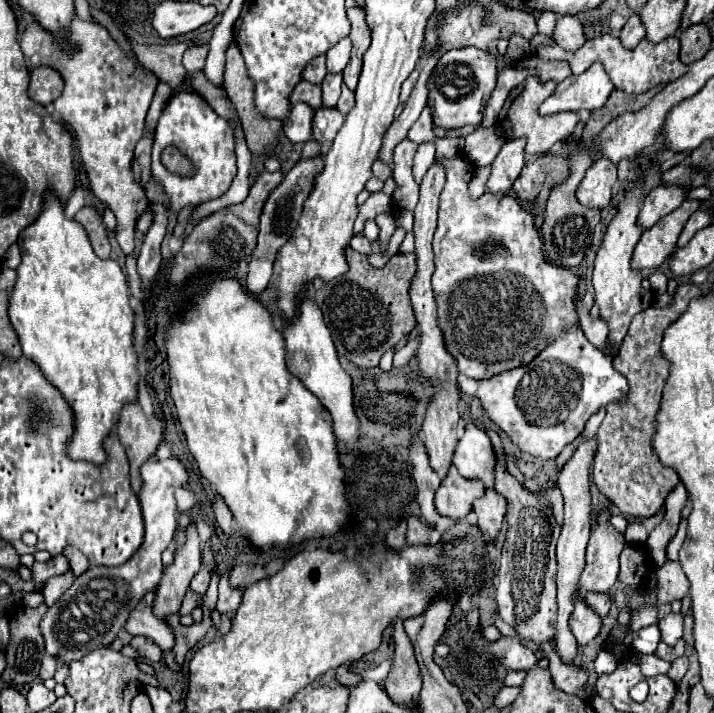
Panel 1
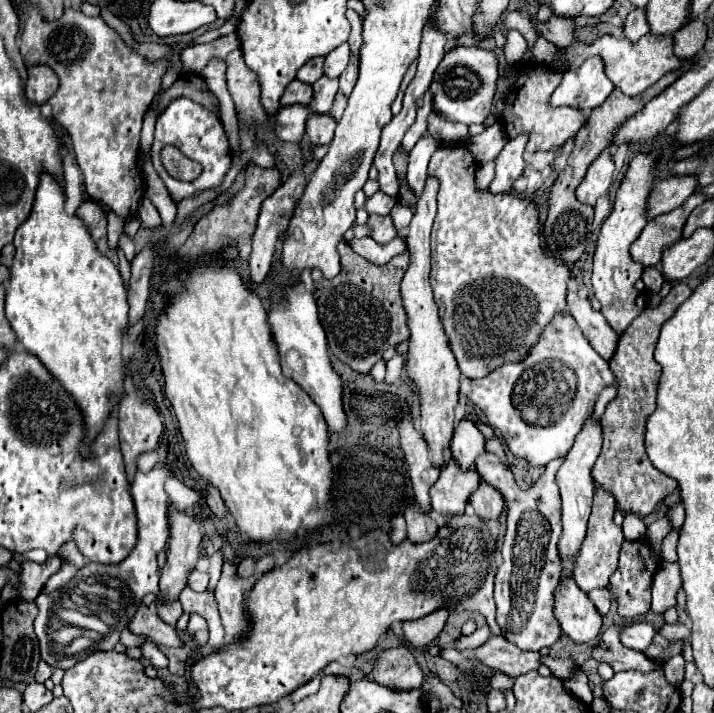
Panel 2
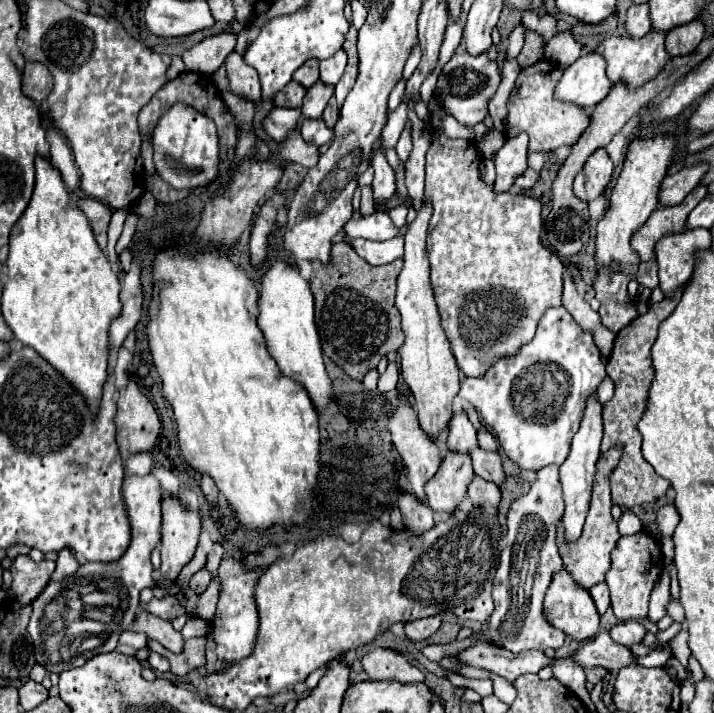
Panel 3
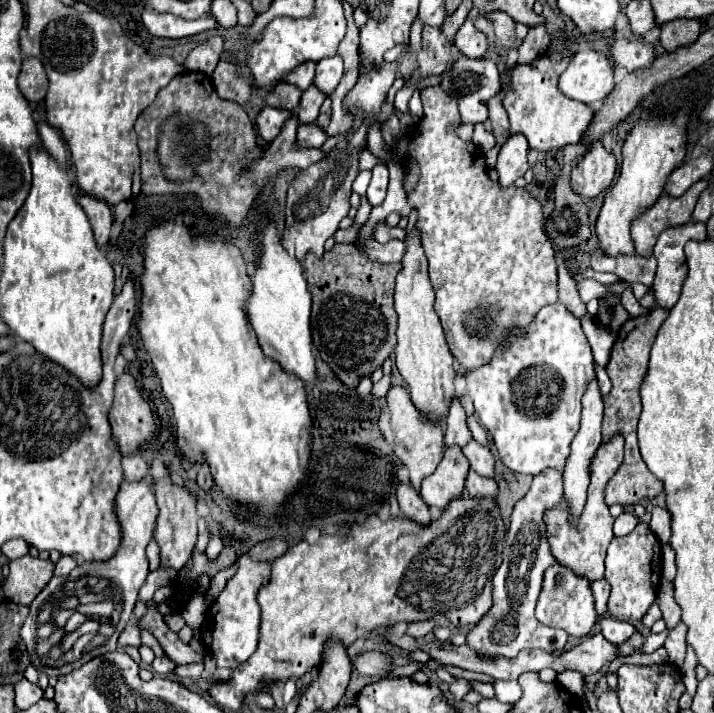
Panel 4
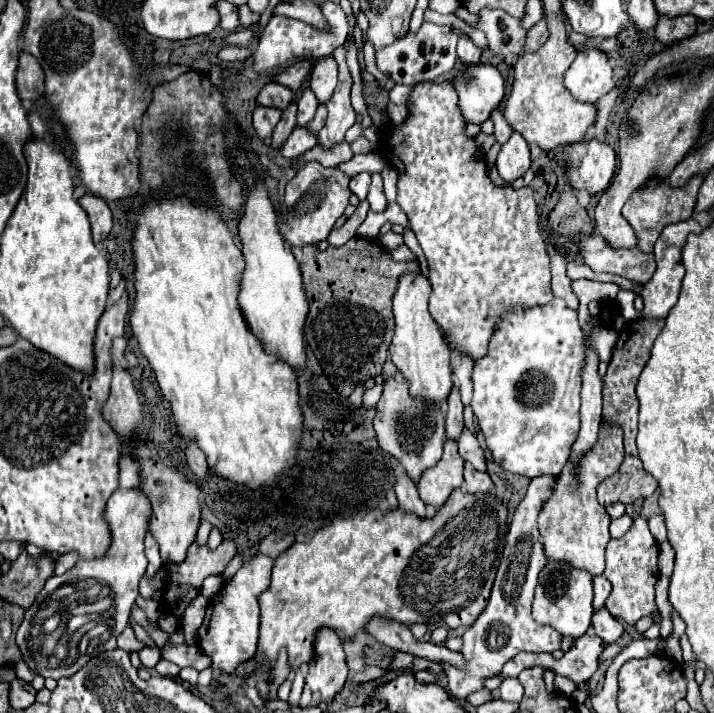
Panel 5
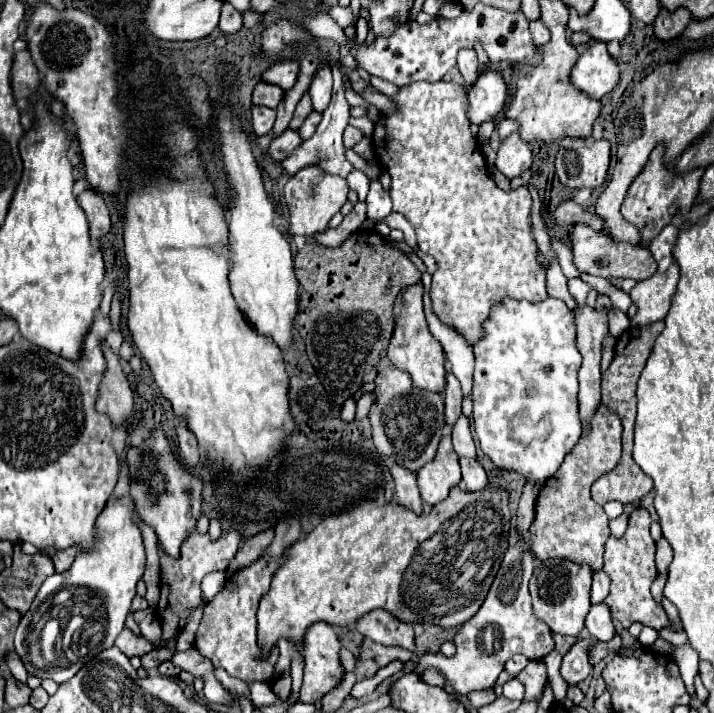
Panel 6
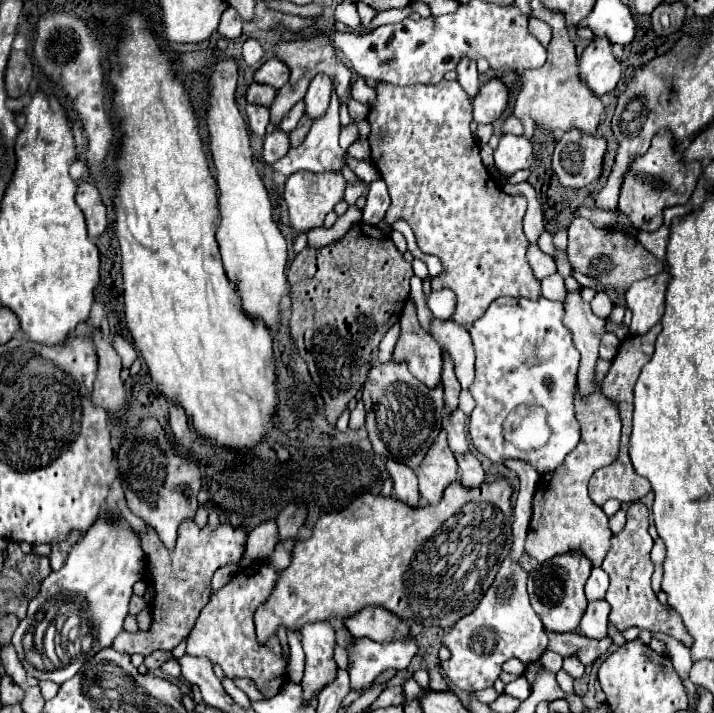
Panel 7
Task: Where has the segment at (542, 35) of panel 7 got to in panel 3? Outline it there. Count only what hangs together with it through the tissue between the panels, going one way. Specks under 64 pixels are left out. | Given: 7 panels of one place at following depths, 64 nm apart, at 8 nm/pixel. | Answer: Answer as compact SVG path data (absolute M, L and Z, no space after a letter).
M526 30L525 49L516 58L519 66L525 68L535 64L536 60L540 60L544 56L544 48L546 48L546 40L540 34Z

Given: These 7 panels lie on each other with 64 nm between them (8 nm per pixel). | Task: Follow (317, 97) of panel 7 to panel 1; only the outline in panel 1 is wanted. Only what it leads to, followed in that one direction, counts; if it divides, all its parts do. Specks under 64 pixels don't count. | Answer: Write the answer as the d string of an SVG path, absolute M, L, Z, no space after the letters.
M344 38L340 40L328 54L326 54L326 70L336 74L336 72L342 72L350 60L350 50L352 50L352 42L350 38Z

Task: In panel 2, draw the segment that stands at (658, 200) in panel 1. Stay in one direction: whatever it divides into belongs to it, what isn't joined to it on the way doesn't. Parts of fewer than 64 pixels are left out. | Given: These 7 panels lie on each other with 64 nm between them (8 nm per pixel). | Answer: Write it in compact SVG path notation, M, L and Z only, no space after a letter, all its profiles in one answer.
M692 174L670 176L660 180L648 198L648 220L684 204L684 200L696 190L696 186L698 186L698 180Z

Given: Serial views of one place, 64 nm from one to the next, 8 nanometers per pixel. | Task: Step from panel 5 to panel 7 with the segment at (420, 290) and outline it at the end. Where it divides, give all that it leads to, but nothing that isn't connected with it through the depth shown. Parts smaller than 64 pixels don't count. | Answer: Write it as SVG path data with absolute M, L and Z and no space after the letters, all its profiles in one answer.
M414 304L404 306L400 326L402 334L392 352L392 358L406 360L410 372L428 388L438 386L442 372L442 348L428 332L420 328Z

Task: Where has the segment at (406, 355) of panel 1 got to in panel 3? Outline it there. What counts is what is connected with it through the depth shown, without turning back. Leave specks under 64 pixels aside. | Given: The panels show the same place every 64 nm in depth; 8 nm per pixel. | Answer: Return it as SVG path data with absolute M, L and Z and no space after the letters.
M390 362L388 368L386 368L386 372L378 380L378 392L386 394L386 392L394 390L396 388L396 382L398 382L398 364L396 362Z

